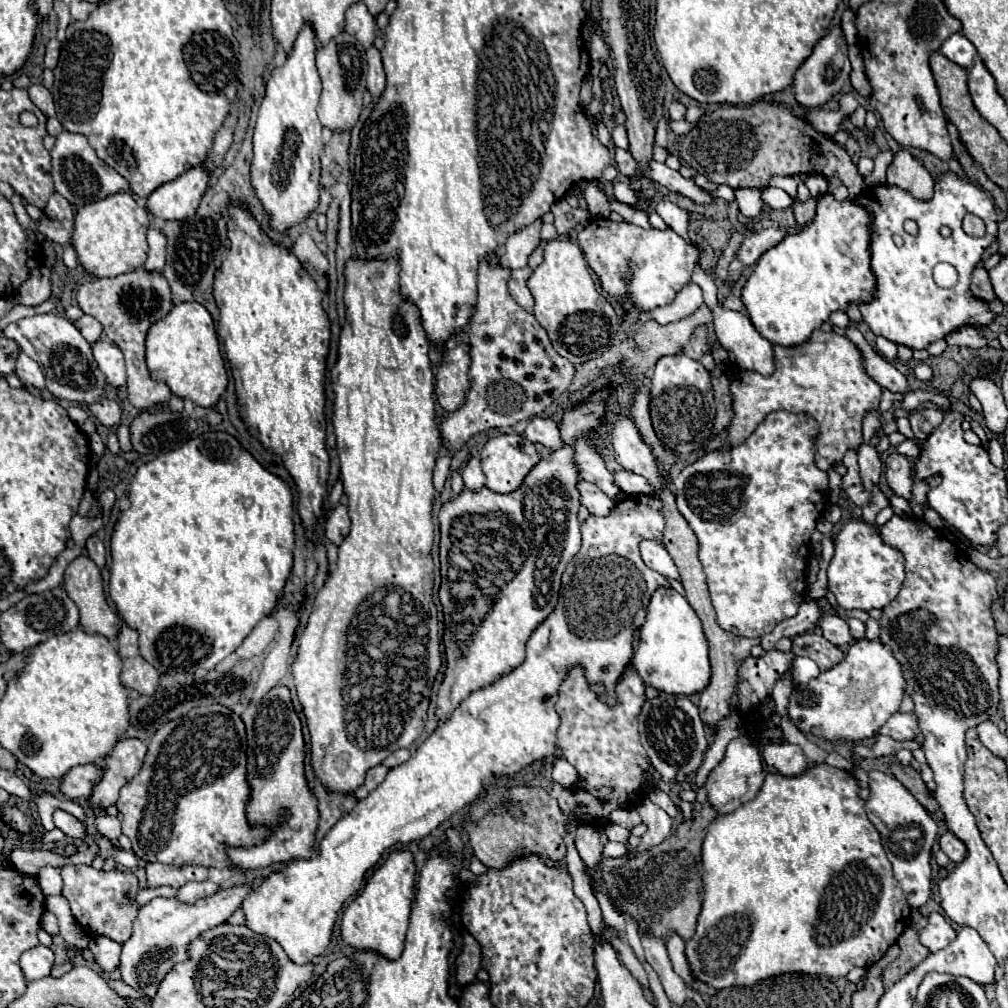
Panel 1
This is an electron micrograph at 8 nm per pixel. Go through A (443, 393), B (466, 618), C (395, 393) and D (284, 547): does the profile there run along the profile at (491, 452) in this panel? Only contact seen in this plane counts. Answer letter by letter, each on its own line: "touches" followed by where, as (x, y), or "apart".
A: apart
B: touches (516, 487)
C: apart
D: apart

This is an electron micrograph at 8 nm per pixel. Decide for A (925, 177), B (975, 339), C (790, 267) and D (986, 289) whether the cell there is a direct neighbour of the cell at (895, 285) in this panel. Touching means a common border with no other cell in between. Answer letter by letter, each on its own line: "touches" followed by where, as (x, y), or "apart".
A: touches (914, 194)
B: touches (961, 327)
C: touches (868, 251)
D: touches (980, 297)

